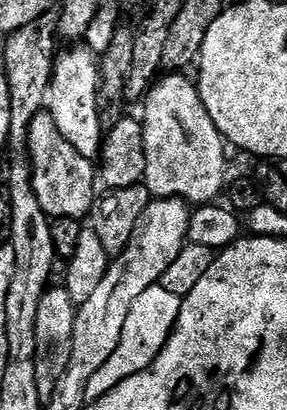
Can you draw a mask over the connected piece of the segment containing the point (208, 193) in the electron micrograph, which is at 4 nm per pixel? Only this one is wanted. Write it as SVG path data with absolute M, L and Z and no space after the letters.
M168 72L148 90L142 99L144 106L144 176L143 185L148 187L153 199L183 198L189 204L212 204L221 197L225 189L224 182L224 137L218 132L214 120L210 120L210 112L200 99L197 83L192 82L180 72Z

